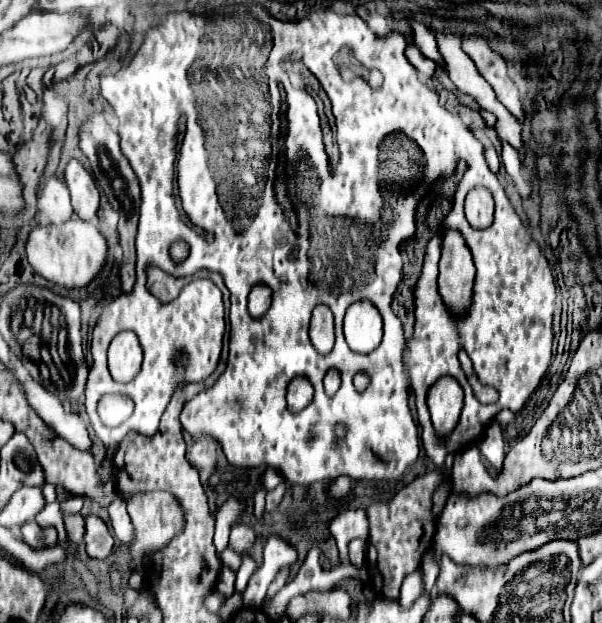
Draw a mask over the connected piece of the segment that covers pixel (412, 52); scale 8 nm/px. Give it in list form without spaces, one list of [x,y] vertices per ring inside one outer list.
[[[409,45],[407,51],[405,51],[405,55],[407,55],[409,63],[421,73],[421,77],[423,77],[425,81],[431,81],[431,79],[433,79],[437,65],[435,65],[431,59],[427,59],[415,45]]]

